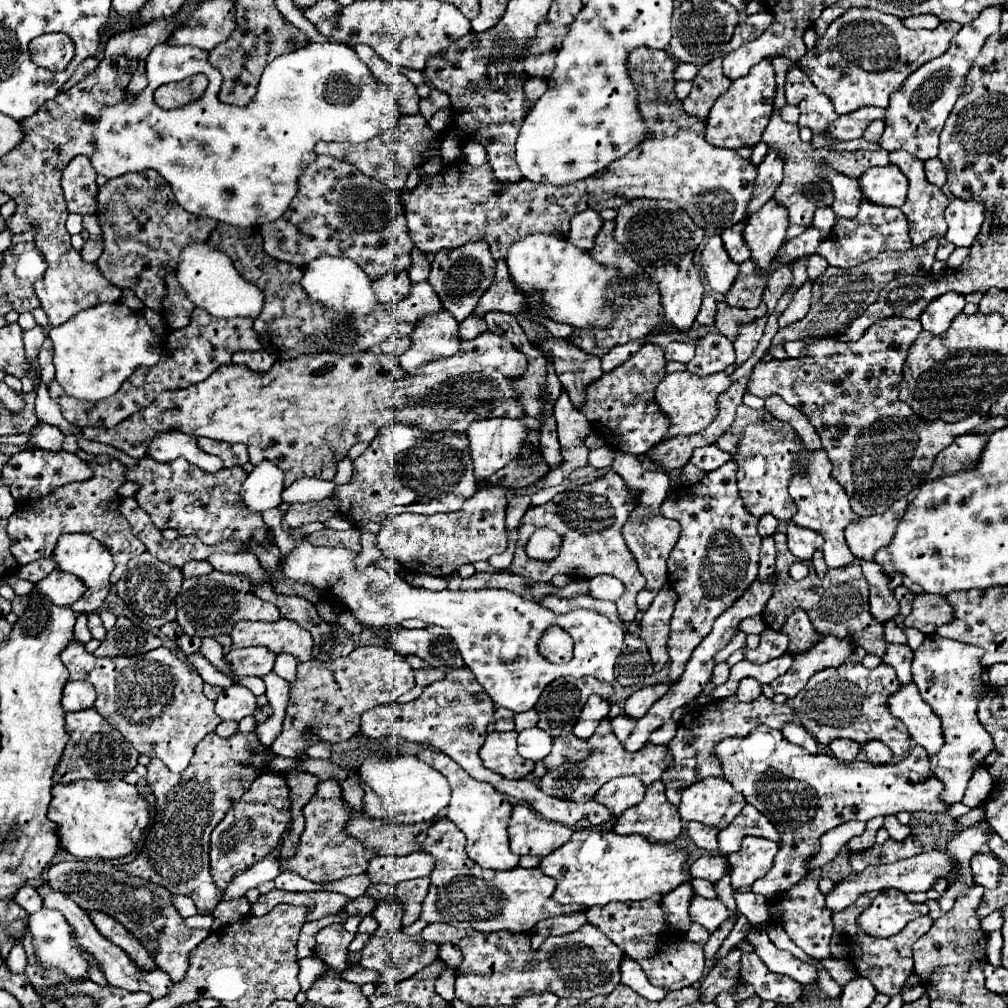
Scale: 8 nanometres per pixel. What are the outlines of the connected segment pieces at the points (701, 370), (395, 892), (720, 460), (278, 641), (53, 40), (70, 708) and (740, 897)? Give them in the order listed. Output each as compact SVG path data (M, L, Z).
M708 332L698 340L696 356L686 364L686 370L696 376L708 376L716 374L718 370L726 370L726 366L735 361L733 343L720 332Z
M416 878L410 882L402 882L402 884L394 886L390 890L390 896L386 896L382 902L392 904L394 900L402 900L402 908L404 908L402 924L408 926L418 920L420 906L422 906L422 900L428 892L428 886L430 886L430 878Z
M708 444L706 448L698 448L698 452L694 452L694 456L690 458L690 462L700 468L700 470L716 470L720 468L724 462L728 462L732 456L720 448L716 448L716 444Z
M292 620L278 622L238 622L232 632L232 648L266 646L274 654L292 654L296 660L310 660L312 636Z
M52 32L52 34L42 34L30 42L30 58L34 64L60 72L64 70L74 56L74 42L62 34L62 32Z
M68 682L64 686L64 698L62 698L62 708L64 712L78 712L92 708L96 700L94 686L88 682Z
M736 892L734 898L738 904L738 912L742 912L754 928L770 928L768 902L764 896L758 896L754 892L746 892L746 894Z

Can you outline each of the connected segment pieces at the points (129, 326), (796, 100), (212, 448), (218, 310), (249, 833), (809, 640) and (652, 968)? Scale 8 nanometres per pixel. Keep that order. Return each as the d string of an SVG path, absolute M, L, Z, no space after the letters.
M122 302L112 304L98 304L92 308L86 308L78 312L68 322L54 326L48 332L52 344L54 344L54 366L56 366L56 380L58 384L74 398L78 400L90 400L98 402L112 394L116 394L124 380L128 380L136 368L140 366L154 366L160 360L164 338L158 336L144 320L144 316L136 310L130 310Z
M792 66L786 76L786 90L788 90L788 100L790 104L800 108L800 126L808 126L812 132L824 132L826 126L830 122L834 122L838 118L838 114L834 112L834 106L830 104L826 94L820 94L814 84L808 82L806 74L798 66Z
M198 438L198 446L204 452L218 456L224 462L224 468L244 466L248 462L248 450L244 444L228 444L228 442L220 442L220 440Z
M206 240L182 248L176 264L176 276L186 296L198 308L204 308L212 316L242 316L256 320L262 310L262 292L256 286L246 284L244 278L234 268L232 260L224 252L210 248Z
M264 772L258 776L258 780L254 780L254 784L242 794L242 800L230 808L226 818L210 834L210 874L214 884L218 884L220 890L226 890L226 884L230 884L238 872L250 868L280 844L280 836L288 830L288 826L288 786L280 772Z
M796 608L786 618L782 628L778 628L778 632L786 632L786 636L790 636L790 654L810 650L818 640L824 638L822 634L818 634L814 630L814 626L810 624L810 618L806 616L806 612L802 608Z
M654 896L652 902L618 902L586 910L588 922L604 932L622 952L636 960L648 980L654 986L666 990L680 990L692 986L702 978L704 972L704 952L702 944L692 942L682 932L670 932L666 928L666 914L662 908L662 896Z

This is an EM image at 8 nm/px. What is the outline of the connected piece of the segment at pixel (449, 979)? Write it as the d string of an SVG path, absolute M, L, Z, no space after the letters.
M442 964L442 976L438 976L436 980L436 992L448 1002L454 1000L454 980L456 972L448 964Z

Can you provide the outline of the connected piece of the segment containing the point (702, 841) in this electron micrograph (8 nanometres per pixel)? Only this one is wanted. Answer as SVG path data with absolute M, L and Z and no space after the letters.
M698 822L688 824L688 836L694 840L694 844L698 848L716 850L718 848L718 842L716 842L718 832L720 832L718 828L712 828L712 826L706 826L706 824L698 824Z

